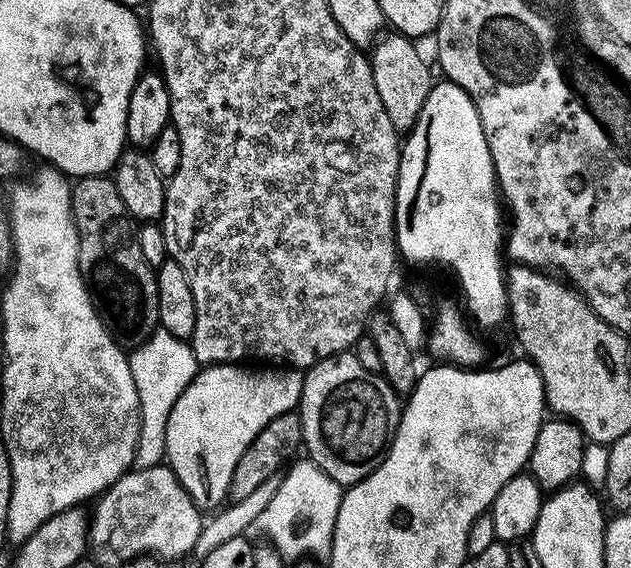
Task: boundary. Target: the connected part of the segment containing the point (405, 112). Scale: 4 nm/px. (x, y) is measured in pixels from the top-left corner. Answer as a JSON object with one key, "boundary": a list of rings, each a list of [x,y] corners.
{"boundary":[[[382,33],[373,43],[369,58],[375,92],[379,92],[379,100],[383,100],[383,108],[387,108],[387,116],[391,116],[391,124],[395,124],[398,132],[408,132],[415,124],[423,108],[423,100],[427,100],[435,81],[435,75],[432,74],[434,71],[427,64],[423,64],[413,43],[414,39],[407,38],[404,34]]]}

